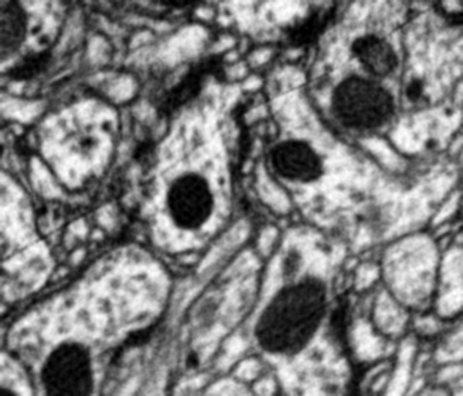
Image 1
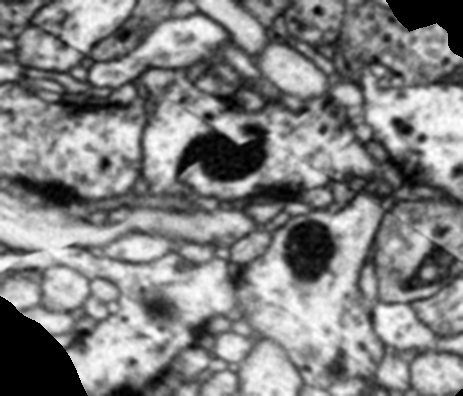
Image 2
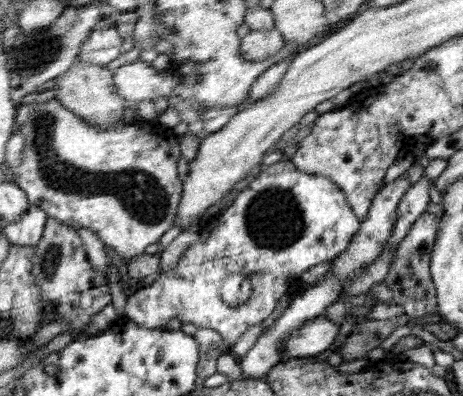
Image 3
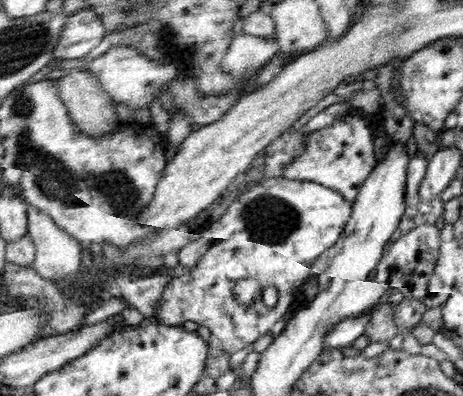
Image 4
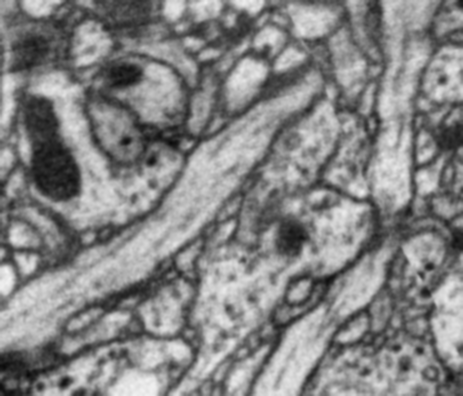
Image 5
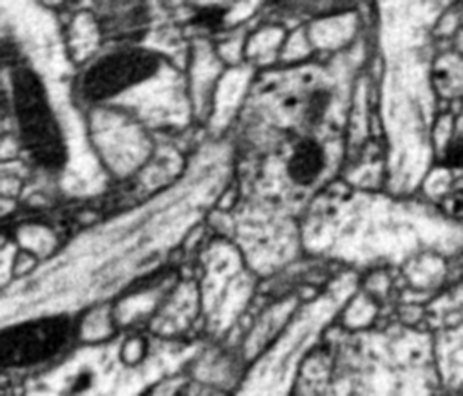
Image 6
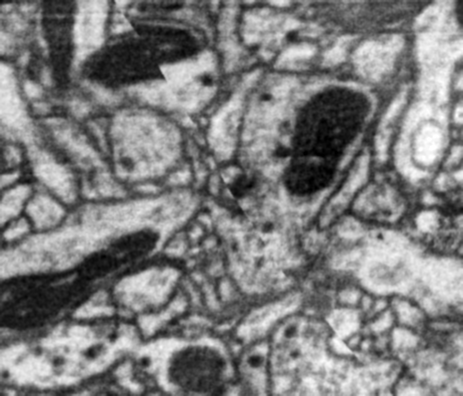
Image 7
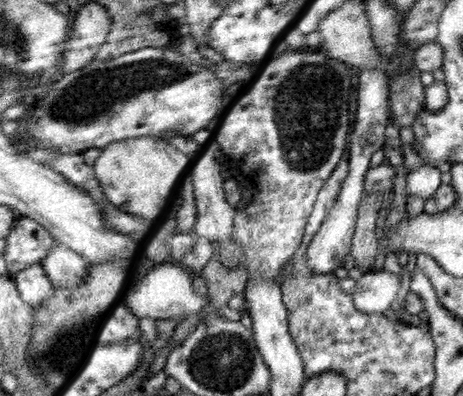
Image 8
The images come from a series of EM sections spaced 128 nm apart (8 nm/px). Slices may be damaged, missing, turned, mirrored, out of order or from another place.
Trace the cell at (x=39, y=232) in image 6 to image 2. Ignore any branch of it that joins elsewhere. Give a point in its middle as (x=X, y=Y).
(x=392, y=372)

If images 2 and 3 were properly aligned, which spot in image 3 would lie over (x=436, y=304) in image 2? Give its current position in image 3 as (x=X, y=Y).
(x=20, y=262)

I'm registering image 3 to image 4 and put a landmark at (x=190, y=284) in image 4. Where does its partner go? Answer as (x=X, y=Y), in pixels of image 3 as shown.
(x=180, y=279)

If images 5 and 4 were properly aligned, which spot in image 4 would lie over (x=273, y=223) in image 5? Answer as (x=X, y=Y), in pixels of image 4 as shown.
(x=259, y=215)

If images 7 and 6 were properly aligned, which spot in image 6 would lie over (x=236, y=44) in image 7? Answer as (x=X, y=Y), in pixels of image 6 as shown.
(x=208, y=53)

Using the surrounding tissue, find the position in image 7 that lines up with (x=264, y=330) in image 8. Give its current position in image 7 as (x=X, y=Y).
(x=246, y=349)

